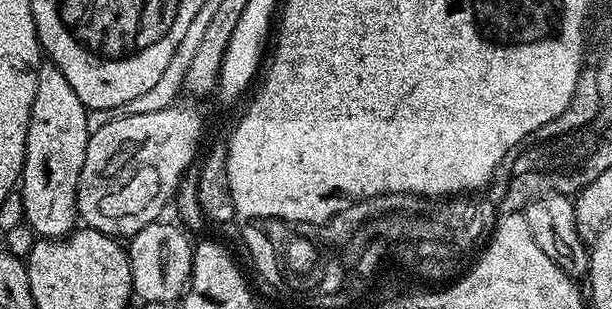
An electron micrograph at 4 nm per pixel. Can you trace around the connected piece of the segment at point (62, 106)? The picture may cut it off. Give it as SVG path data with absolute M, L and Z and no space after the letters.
M49 60L40 61L37 92L33 96L33 108L29 112L29 128L25 136L21 185L17 190L23 198L26 225L31 225L39 233L36 235L40 239L66 238L76 229L77 180L81 180L81 164L85 164L85 148L89 137L87 111L59 69Z

